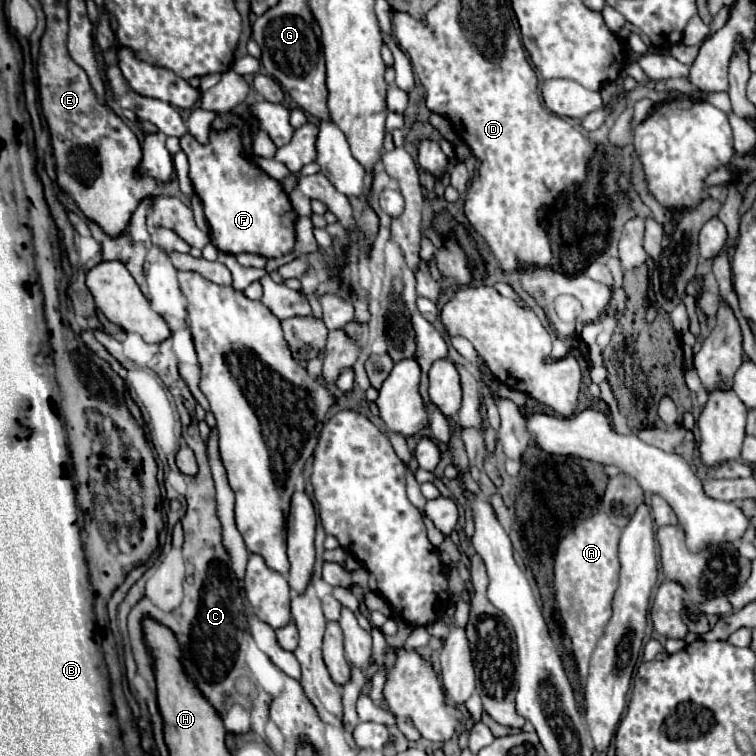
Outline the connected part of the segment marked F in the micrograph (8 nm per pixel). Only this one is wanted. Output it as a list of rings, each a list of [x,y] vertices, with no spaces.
[[[238,129],[210,133],[210,143],[200,145],[190,133],[180,139],[190,161],[190,179],[200,195],[204,215],[212,229],[212,243],[224,253],[258,253],[266,259],[282,257],[294,247],[296,211],[280,183],[268,177],[252,159],[242,155]]]

